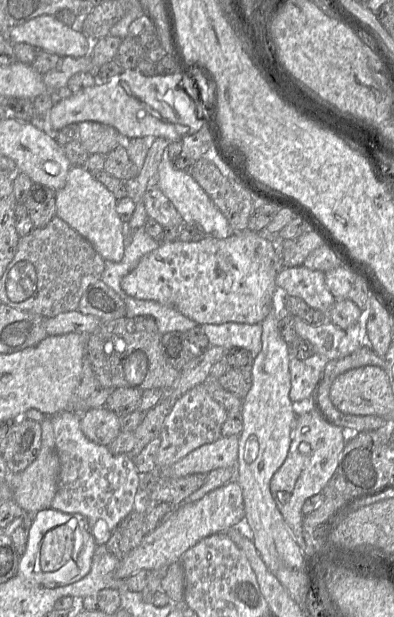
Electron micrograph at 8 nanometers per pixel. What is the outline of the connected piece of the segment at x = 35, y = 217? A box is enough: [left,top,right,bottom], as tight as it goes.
[24,183,56,228]

